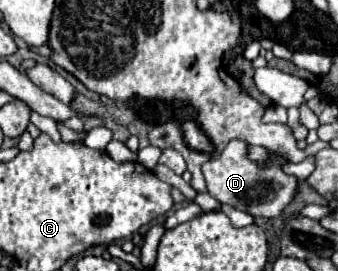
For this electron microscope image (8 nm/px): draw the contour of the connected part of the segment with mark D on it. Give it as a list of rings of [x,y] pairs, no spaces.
[[[232,140],[216,160],[208,160],[202,164],[202,174],[206,178],[208,194],[214,196],[222,204],[230,204],[236,210],[248,212],[250,216],[262,216],[262,218],[278,218],[286,206],[292,202],[292,198],[298,192],[298,178],[288,176],[282,170],[282,164],[272,164],[276,158],[288,160],[284,154],[270,152],[270,156],[262,162],[250,160],[248,158],[248,148],[250,144],[246,140]]]

